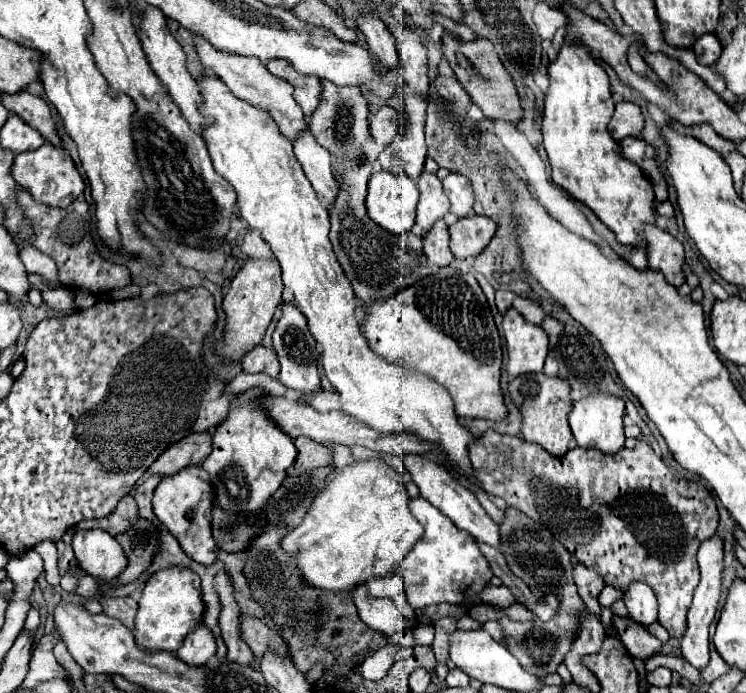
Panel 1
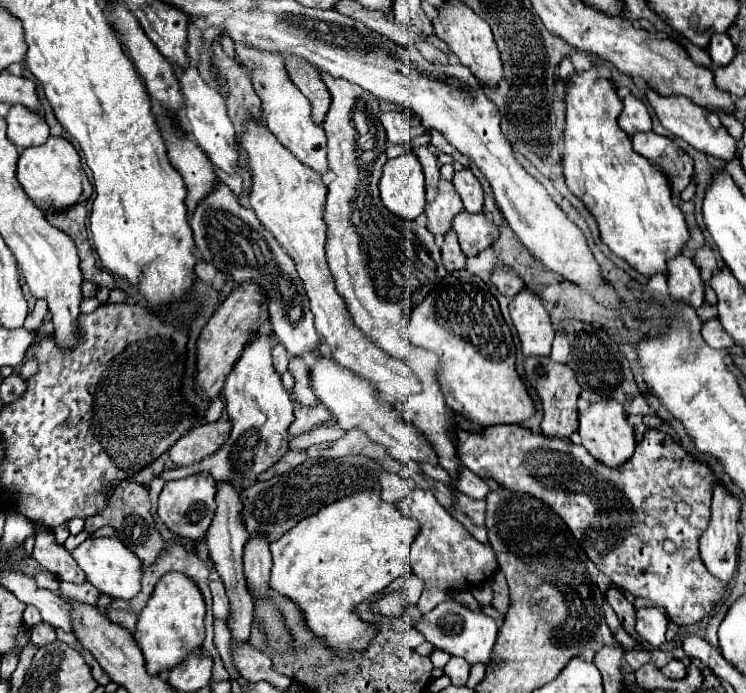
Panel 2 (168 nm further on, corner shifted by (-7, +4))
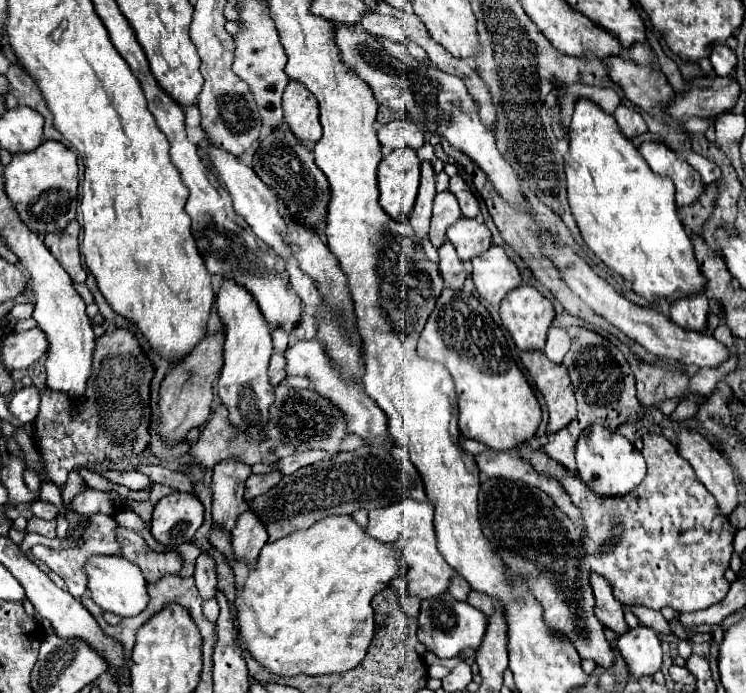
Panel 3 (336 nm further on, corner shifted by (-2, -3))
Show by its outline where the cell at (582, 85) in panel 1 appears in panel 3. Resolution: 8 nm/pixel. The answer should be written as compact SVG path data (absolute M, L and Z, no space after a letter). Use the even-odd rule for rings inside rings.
M580 99L574 105L574 117L568 137L570 151L564 157L568 177L568 203L586 245L612 271L620 273L624 281L630 281L636 295L642 295L650 303L658 303L660 299L672 303L670 319L678 327L686 331L704 331L708 321L708 297L696 293L704 293L708 281L702 275L698 261L694 259L694 247L690 243L690 237L686 235L684 225L676 215L674 185L670 183L670 179L658 179L658 175L650 171L650 167L634 147L634 143L622 135L616 119L612 115L606 115L590 99Z

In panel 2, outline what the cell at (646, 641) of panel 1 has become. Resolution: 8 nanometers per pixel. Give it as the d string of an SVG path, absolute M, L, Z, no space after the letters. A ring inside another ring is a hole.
M609 588L609 590L607 590L607 602L609 602L611 608L615 610L615 614L619 616L623 628L625 628L635 640L641 642L641 638L639 638L639 634L637 634L637 630L635 630L635 610L633 610L631 602L627 602L625 596L623 596L619 590L615 590L615 588Z

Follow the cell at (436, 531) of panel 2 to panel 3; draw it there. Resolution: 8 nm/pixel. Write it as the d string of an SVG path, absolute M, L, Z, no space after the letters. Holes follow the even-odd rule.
M402 499L400 503L394 503L390 507L380 507L380 509L370 511L370 523L366 527L366 533L370 537L398 545L408 565L406 575L404 575L408 581L406 593L416 595L420 599L444 593L450 585L450 579L456 575L456 571L446 563L446 559L436 549L436 533L432 525L432 515L434 515L434 507L428 501L420 503L414 499Z

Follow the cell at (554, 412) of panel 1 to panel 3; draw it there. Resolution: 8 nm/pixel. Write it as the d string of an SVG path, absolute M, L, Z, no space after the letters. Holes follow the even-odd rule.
M524 351L520 353L520 359L546 401L550 413L546 433L550 435L560 431L576 417L576 397L572 391L568 369L562 363L550 361L542 351Z

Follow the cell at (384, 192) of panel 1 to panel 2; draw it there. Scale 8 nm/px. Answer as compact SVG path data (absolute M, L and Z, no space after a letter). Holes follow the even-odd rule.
M413 152L387 160L379 182L385 208L405 220L417 220L425 208L425 178Z

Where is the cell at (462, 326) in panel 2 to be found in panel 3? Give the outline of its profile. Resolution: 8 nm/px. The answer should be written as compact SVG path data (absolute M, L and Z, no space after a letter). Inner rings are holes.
M442 291L420 335L418 355L442 363L450 371L460 409L458 427L464 437L476 439L494 451L514 451L532 441L542 421L540 403L512 359L502 329L474 293Z

